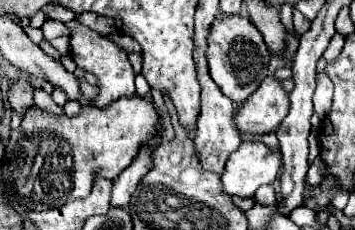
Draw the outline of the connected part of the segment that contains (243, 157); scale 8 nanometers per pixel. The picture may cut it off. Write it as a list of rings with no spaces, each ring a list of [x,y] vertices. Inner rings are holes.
[[[245,141],[239,145],[239,149],[235,149],[225,165],[225,171],[221,175],[223,181],[223,191],[227,195],[237,195],[237,197],[253,197],[255,191],[261,185],[267,183],[275,183],[279,171],[283,167],[283,159],[281,159],[281,151],[279,149],[269,149],[265,143],[259,141]]]

